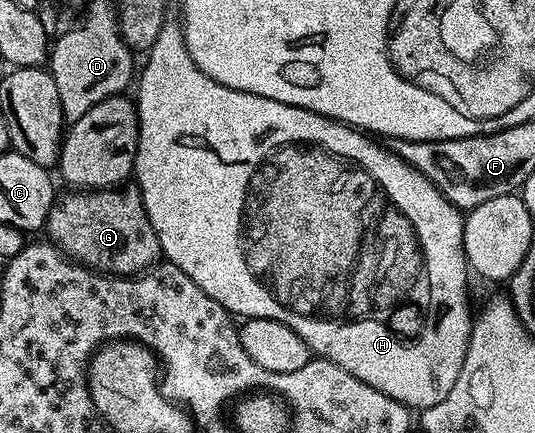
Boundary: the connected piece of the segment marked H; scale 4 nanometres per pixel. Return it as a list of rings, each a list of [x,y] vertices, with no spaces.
[[[168,18],[162,23],[160,34],[146,58],[146,65],[143,68],[141,65],[136,80],[138,149],[134,155],[132,176],[142,195],[148,222],[152,222],[161,255],[184,270],[184,274],[188,274],[188,278],[192,278],[192,282],[196,282],[196,286],[208,294],[208,298],[220,302],[227,312],[238,318],[268,318],[284,322],[284,326],[292,329],[310,347],[315,357],[331,360],[340,370],[352,374],[352,378],[372,386],[372,390],[388,394],[388,398],[405,404],[411,410],[431,408],[436,406],[436,402],[444,402],[444,398],[448,398],[448,390],[452,390],[452,386],[456,386],[456,378],[460,378],[472,327],[470,296],[466,293],[468,265],[464,246],[464,216],[457,205],[429,177],[399,156],[397,151],[390,149],[389,152],[382,145],[385,143],[371,138],[367,133],[351,128],[341,120],[329,120],[313,110],[232,90],[203,75],[186,55],[181,25],[177,19]]]

